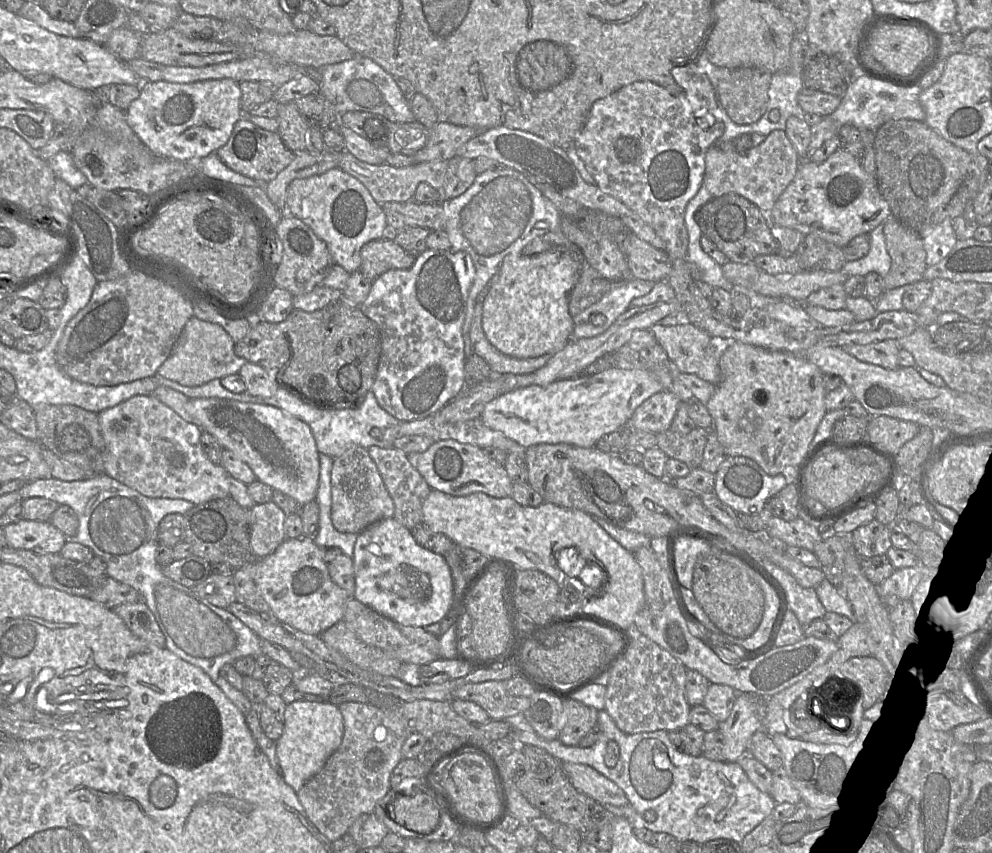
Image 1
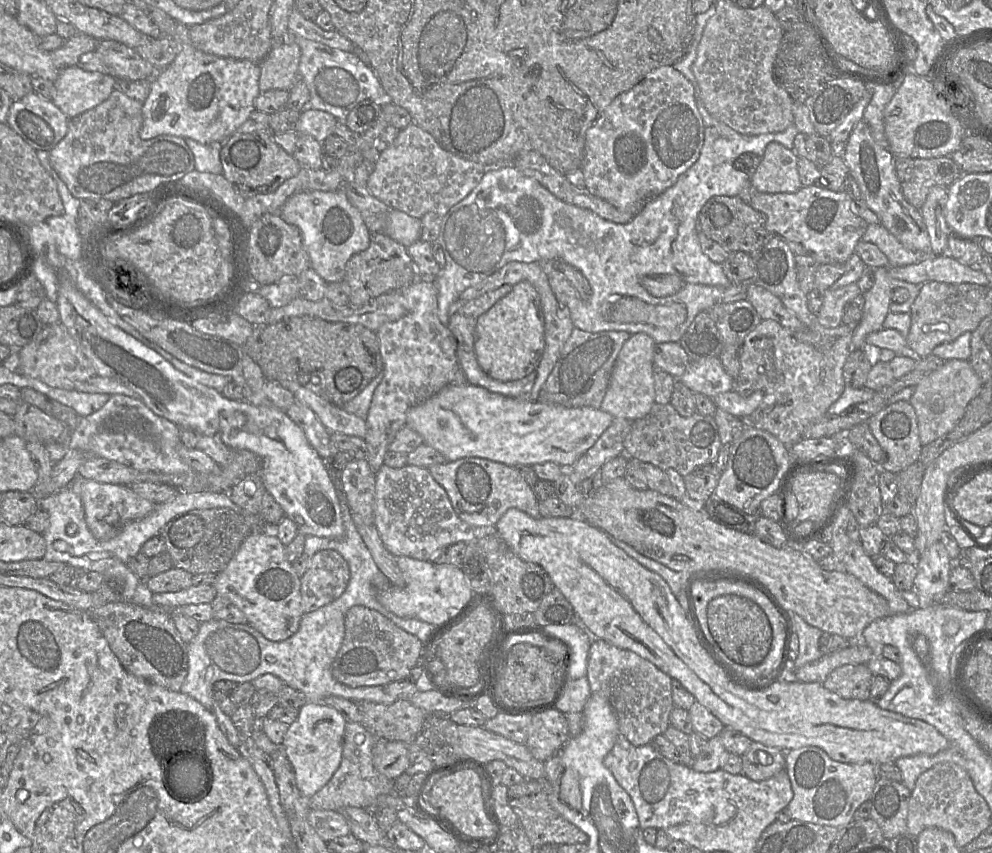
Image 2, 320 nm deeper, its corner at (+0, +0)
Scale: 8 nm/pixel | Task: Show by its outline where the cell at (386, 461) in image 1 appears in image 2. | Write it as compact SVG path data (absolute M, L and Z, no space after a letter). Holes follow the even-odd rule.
M382 465L375 474L374 525L385 548L394 556L406 556L428 561L438 549L457 542L477 541L488 534L497 534L495 527L475 528L459 519L454 512L450 499L442 486L431 476L427 468L405 465L390 468Z

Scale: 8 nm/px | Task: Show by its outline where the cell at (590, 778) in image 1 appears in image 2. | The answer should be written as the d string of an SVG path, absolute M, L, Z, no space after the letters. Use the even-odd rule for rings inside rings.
M457 725L456 728L453 728L453 735L447 745L458 757L469 758L484 764L492 761L503 761L507 767L516 770L525 779L544 780L544 762L537 760L525 744L519 744L484 727Z

